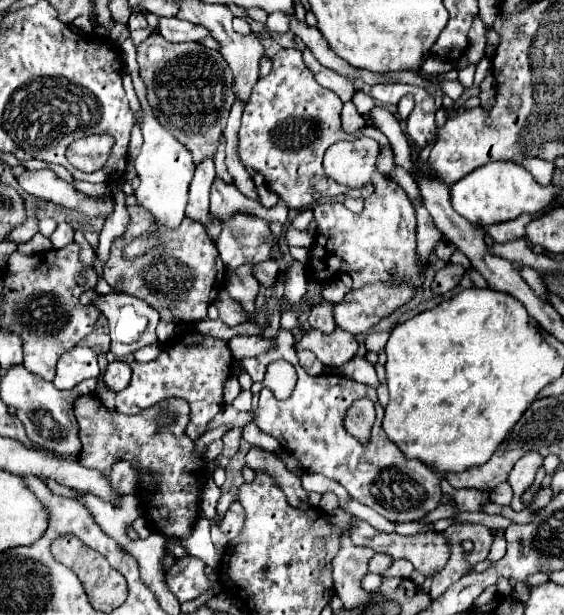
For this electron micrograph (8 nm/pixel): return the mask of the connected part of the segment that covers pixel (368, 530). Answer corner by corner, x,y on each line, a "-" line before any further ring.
362,520
354,528
350,528
348,532
350,532
350,538
356,546
368,546
374,552
382,552
382,554
392,556
394,560
398,560
398,558
410,560
414,564
414,570
418,570
424,576
438,574
450,558
450,540
440,532
418,532
414,536
400,536
396,532
386,534
386,532
380,532
376,528
372,528
368,522
362,522

